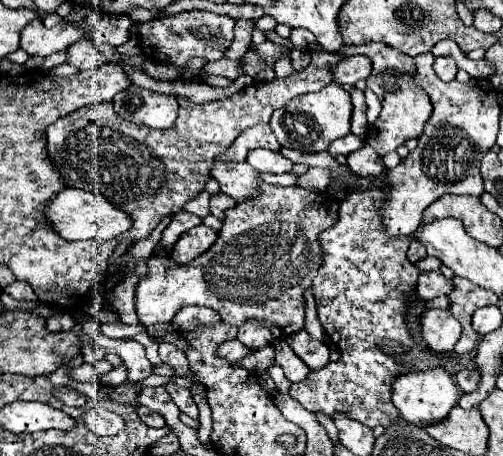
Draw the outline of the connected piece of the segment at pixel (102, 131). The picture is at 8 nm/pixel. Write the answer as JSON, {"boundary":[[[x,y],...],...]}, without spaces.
{"boundary":[[[323,50],[313,52],[313,62],[289,78],[255,82],[225,100],[203,104],[185,100],[185,106],[179,108],[177,122],[169,130],[125,122],[115,114],[113,102],[95,104],[93,118],[87,114],[87,108],[91,106],[85,106],[59,118],[47,128],[47,150],[53,164],[59,168],[65,186],[99,192],[99,196],[133,218],[131,230],[119,240],[141,240],[161,218],[179,212],[187,200],[203,190],[213,158],[229,148],[245,128],[267,124],[273,110],[283,108],[295,96],[317,92],[331,84],[331,66],[343,58],[347,56]]]}

